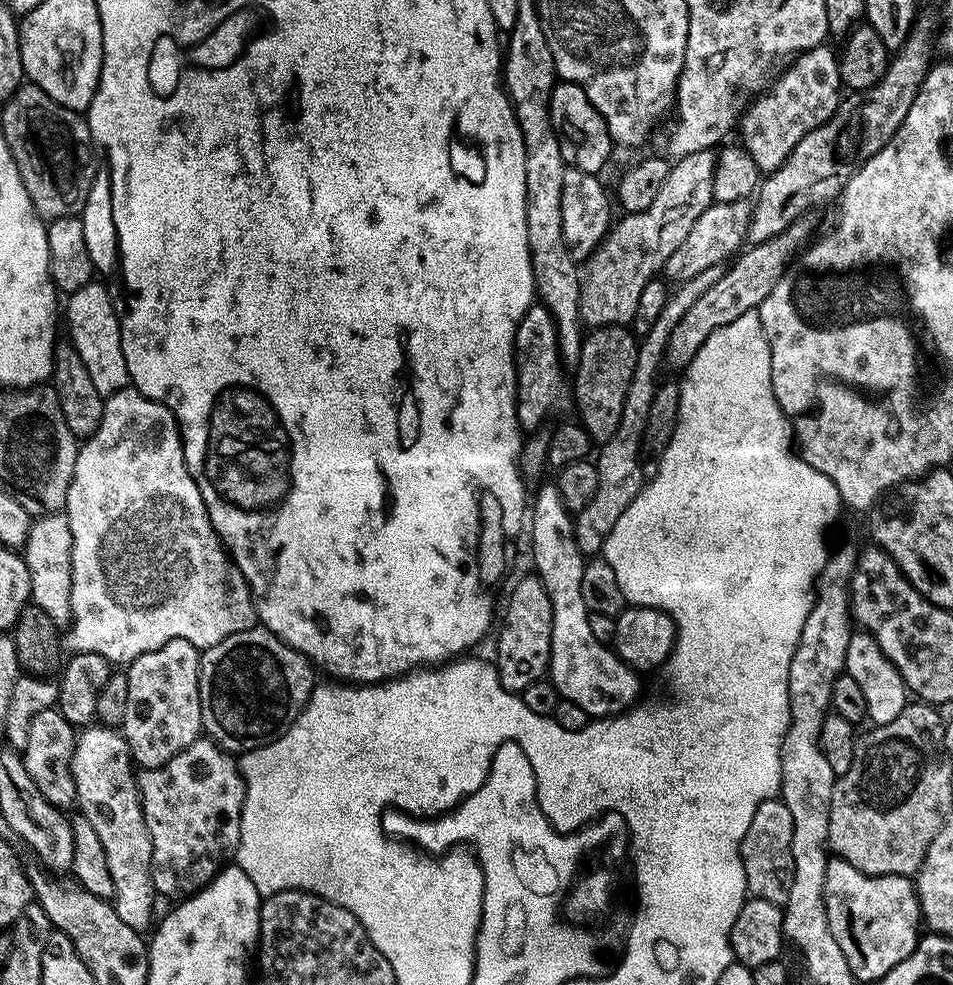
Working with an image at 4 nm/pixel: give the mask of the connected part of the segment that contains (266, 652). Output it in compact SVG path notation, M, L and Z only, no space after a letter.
M263 626L230 634L230 638L222 638L222 642L203 649L200 657L200 705L207 719L216 723L207 725L207 739L233 754L252 752L274 742L304 711L318 680L315 675L312 661L306 659L300 649L291 648Z

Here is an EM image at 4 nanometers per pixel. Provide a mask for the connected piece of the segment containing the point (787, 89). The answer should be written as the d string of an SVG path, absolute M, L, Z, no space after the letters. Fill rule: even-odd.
M828 46L810 48L793 60L796 61L780 77L775 77L776 84L775 80L769 83L753 99L757 100L743 109L738 120L738 133L744 139L742 147L764 174L782 167L794 146L798 146L810 130L827 122L842 99L840 61L835 51L831 52Z

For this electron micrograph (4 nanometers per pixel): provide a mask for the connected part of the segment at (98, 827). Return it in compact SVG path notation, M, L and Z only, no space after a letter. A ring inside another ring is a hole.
M88 726L77 735L76 745L74 746L74 754L72 755L72 777L74 778L74 786L76 787L76 804L78 805L79 815L86 818L86 822L90 822L90 826L94 826L94 834L98 834L98 839L102 842L102 850L106 850L106 866L110 866L110 882L116 891L114 897L114 907L118 918L122 918L122 922L126 922L126 926L130 926L130 930L141 934L147 933L147 928L153 927L152 924L152 907L158 901L158 893L156 887L152 885L152 839L146 830L146 822L144 821L144 811L140 805L140 790L136 786L137 773L134 769L134 761L128 744L125 742L123 735L115 727L112 726Z

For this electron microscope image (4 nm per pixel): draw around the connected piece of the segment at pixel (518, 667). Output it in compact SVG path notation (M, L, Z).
M535 574L524 576L508 596L508 609L504 612L504 625L496 640L494 663L500 685L508 692L523 693L530 682L541 679L549 671L548 659L552 645L552 607L544 584Z

